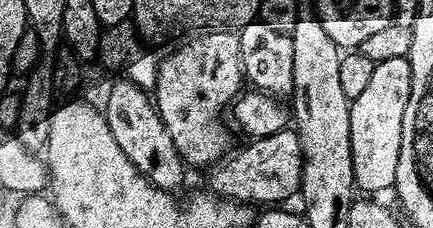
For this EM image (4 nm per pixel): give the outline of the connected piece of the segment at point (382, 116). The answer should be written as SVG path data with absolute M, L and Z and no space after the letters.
M409 57L377 62L363 93L350 102L350 138L354 183L363 194L378 195L393 190L396 163L400 163L400 139L404 127L404 107L412 95L412 67Z

